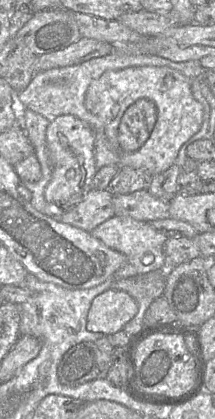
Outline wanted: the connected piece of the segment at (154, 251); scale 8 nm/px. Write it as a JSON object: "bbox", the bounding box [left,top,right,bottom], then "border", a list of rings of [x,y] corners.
{"bbox":[90,216,168,278],"border":[[[113,216],[94,228],[90,234],[110,249],[126,256],[127,262],[116,271],[113,278],[129,278],[156,270],[166,270],[163,246],[168,239],[149,222],[129,216]]]}

